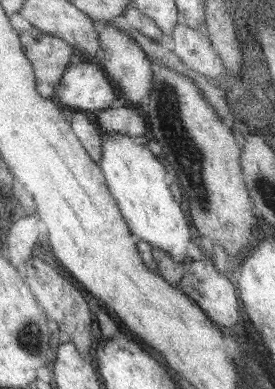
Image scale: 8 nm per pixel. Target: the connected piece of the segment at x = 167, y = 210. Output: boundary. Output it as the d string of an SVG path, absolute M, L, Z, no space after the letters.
M74 113L72 125L76 135L84 141L92 159L102 165L104 175L108 177L108 185L112 189L112 197L116 197L116 201L120 203L120 209L124 211L132 233L140 241L154 245L154 249L158 247L168 251L176 263L192 263L192 255L188 255L188 247L192 243L190 221L186 219L182 205L176 201L166 181L166 165L156 157L156 153L140 145L140 139L132 139L130 135L104 133L102 129L94 127L86 113Z

